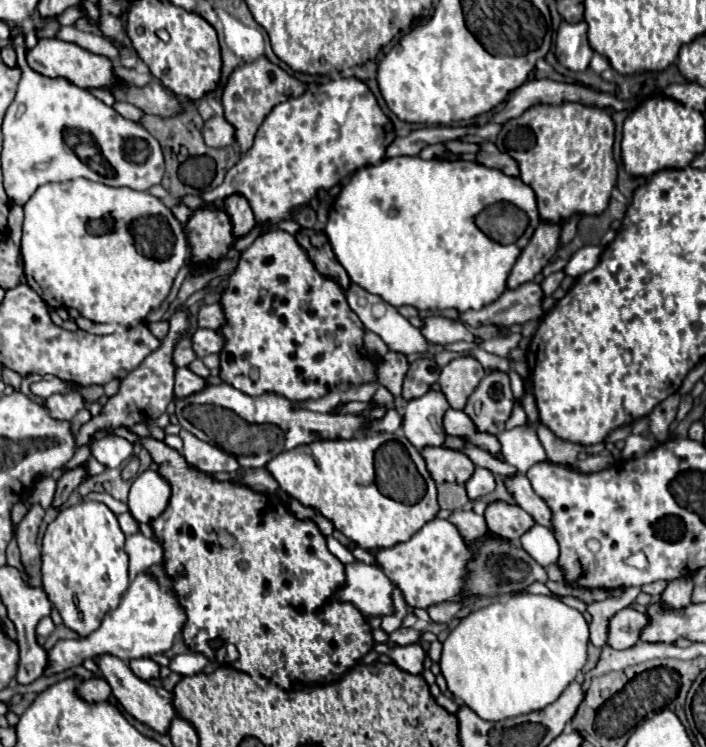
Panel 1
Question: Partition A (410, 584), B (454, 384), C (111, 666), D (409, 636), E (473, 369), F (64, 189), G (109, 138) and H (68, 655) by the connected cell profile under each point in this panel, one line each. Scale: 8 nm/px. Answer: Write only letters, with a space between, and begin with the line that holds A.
A
B E
C
D
F
G
H

